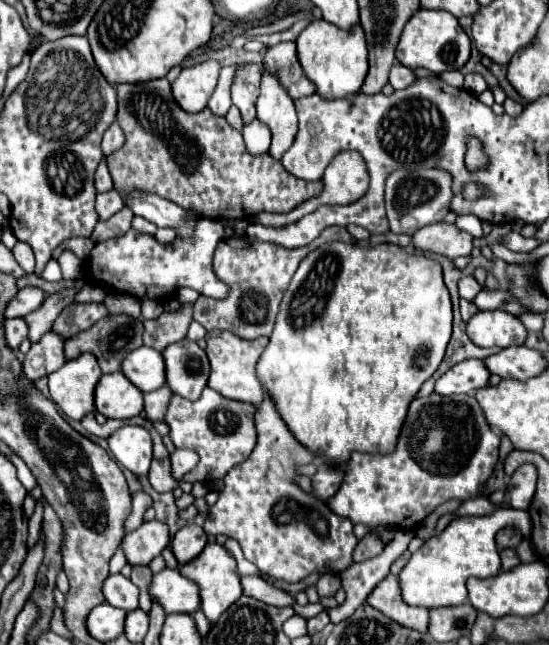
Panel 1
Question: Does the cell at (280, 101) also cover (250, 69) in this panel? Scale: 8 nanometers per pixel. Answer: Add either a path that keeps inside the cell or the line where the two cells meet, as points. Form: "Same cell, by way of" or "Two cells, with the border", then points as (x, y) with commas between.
Two cells, with the border (256, 119), (256, 103), (260, 94), (262, 73), (265, 70)

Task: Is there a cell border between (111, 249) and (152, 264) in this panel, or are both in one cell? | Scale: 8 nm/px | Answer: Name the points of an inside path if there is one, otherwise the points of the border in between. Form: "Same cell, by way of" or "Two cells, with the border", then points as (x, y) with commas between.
Same cell, by way of (119, 263)

